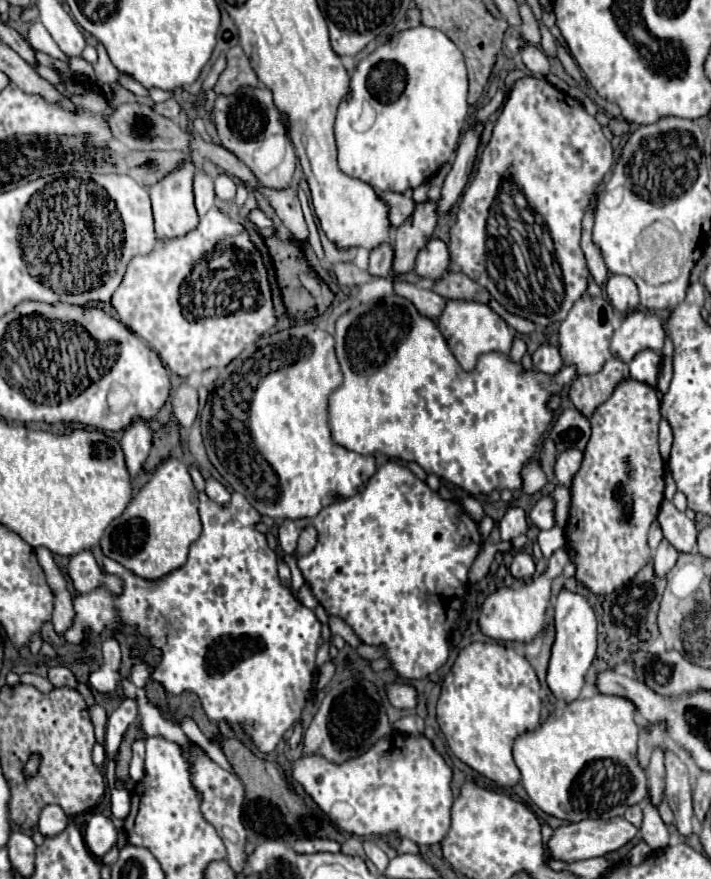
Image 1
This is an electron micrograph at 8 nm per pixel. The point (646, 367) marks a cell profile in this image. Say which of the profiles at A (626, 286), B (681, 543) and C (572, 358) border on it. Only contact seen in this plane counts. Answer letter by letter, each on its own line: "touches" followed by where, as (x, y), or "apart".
A: apart
B: apart
C: apart

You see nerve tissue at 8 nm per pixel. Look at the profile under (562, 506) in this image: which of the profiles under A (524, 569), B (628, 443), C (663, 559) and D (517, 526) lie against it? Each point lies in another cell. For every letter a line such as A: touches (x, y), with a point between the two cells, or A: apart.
A: apart
B: touches (568, 509)
C: apart
D: apart

